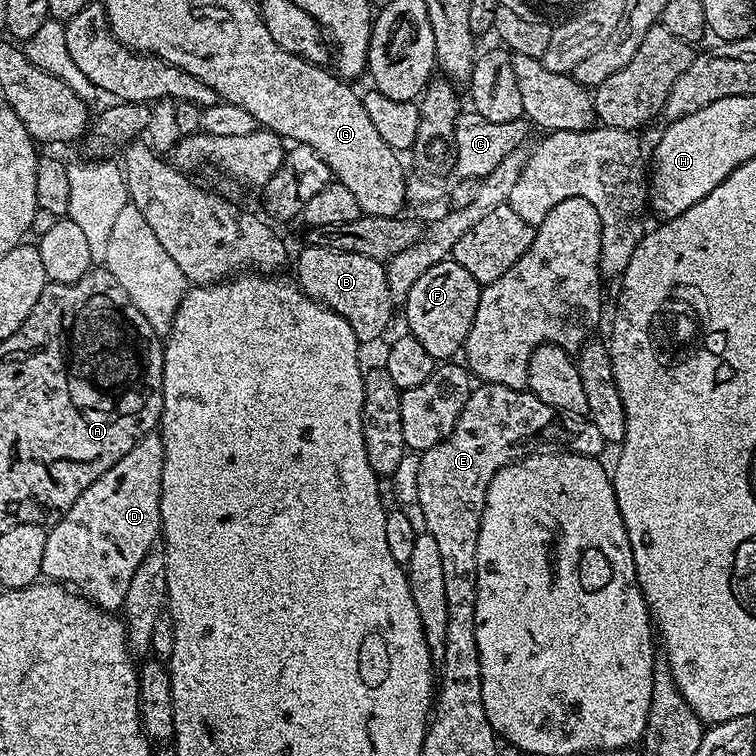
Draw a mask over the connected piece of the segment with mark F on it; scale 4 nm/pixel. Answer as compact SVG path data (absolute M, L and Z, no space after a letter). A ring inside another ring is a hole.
M451 258L430 266L430 270L410 286L408 299L402 304L404 316L408 319L407 331L422 342L426 354L430 354L433 360L451 361L455 357L452 355L463 349L470 326L474 326L474 314L478 314L481 287L474 274L468 273Z

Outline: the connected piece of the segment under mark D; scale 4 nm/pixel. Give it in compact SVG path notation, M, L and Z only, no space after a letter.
M159 435L143 436L117 464L110 466L102 478L98 478L70 506L65 516L60 517L47 529L46 550L42 554L42 573L49 581L71 586L79 595L92 601L105 612L115 613L123 609L126 590L130 590L130 578L146 554L153 551L160 536L160 495L162 494L162 466L164 446Z

